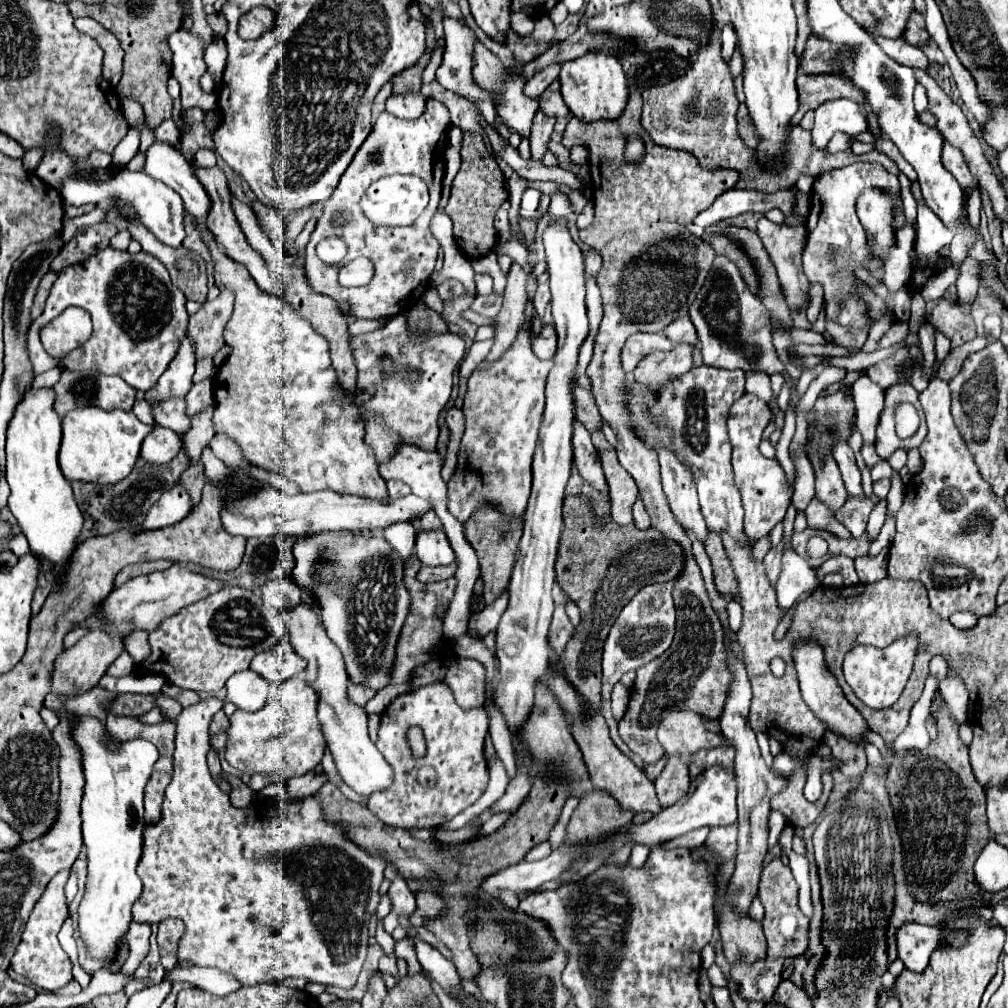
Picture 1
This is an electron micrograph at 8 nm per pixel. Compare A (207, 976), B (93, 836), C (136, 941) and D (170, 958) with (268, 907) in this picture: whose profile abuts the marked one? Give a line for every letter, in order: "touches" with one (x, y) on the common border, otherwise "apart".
A: touches (222, 971)
B: touches (136, 899)
C: touches (141, 922)
D: touches (181, 938)

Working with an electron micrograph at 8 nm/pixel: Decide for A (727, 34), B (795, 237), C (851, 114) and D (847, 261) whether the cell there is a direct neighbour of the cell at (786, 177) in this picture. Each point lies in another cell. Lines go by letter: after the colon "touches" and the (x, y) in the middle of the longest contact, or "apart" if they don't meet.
A: touches (720, 47)
B: apart
C: touches (813, 144)
D: touches (835, 168)

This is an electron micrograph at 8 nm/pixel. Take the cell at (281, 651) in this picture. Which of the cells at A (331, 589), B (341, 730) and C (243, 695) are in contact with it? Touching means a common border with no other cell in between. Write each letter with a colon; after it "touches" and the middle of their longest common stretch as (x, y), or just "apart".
A: apart
B: touches (300, 656)
C: touches (259, 674)

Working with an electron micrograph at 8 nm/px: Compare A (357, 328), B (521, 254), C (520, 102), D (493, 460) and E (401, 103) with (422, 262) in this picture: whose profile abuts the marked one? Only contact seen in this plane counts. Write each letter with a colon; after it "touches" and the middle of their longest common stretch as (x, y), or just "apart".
A: touches (364, 318)
B: apart
C: apart
D: apart
E: touches (408, 118)

